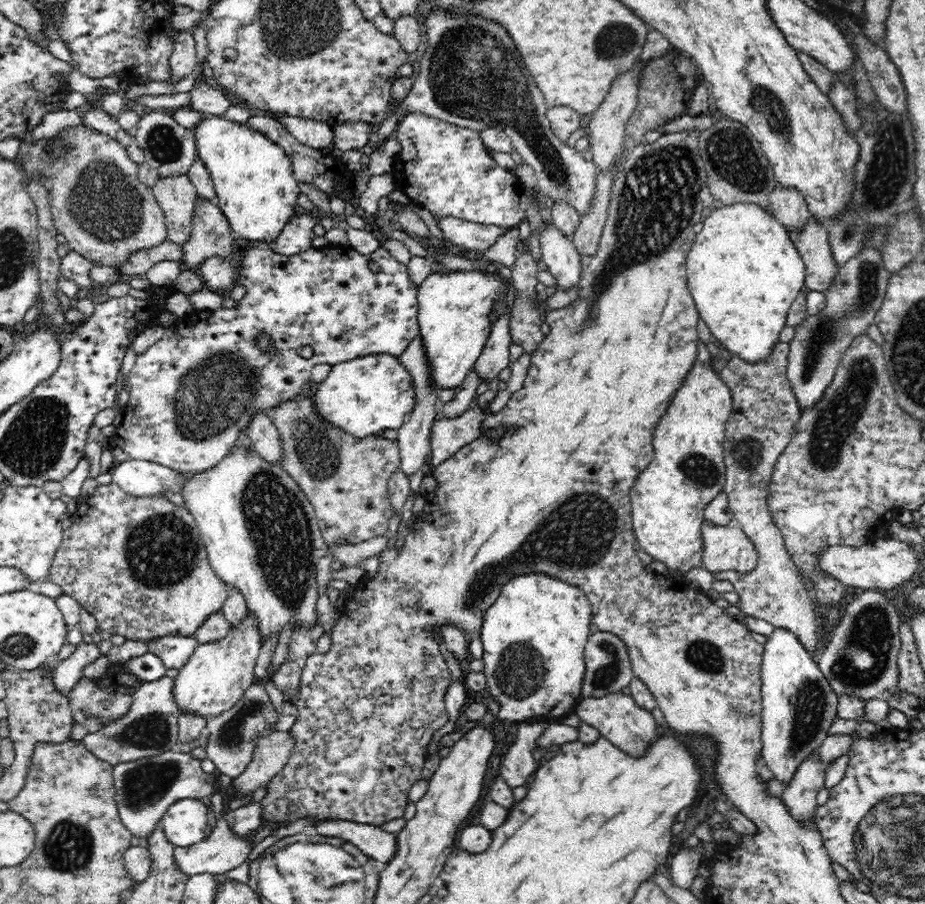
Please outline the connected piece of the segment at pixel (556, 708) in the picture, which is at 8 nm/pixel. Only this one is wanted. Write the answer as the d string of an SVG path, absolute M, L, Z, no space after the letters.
M542 573L526 574L526 576L518 576L514 580L508 580L502 585L498 598L484 612L484 622L479 632L480 640L483 646L483 673L487 678L487 688L489 692L496 698L496 712L502 720L510 720L513 724L528 720L544 720L549 721L553 726L557 726L562 719L574 713L574 708L578 701L581 700L581 688L584 673L586 671L584 661L585 644L590 636L591 612L590 601L587 599L586 593L580 587L566 584L560 578L544 575Z

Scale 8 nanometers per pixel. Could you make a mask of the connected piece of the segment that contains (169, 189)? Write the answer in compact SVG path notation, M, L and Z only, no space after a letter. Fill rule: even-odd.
M186 175L160 177L151 188L165 216L167 240L183 245L193 227L193 214L199 194Z

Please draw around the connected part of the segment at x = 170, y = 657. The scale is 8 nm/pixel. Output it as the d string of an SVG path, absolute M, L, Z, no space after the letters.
M160 636L146 642L148 650L162 659L166 669L182 669L199 642L194 636Z

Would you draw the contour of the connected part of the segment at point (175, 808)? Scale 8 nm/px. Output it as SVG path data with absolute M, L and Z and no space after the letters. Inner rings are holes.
M184 798L166 810L160 825L175 847L188 847L206 838L208 807L201 800Z

